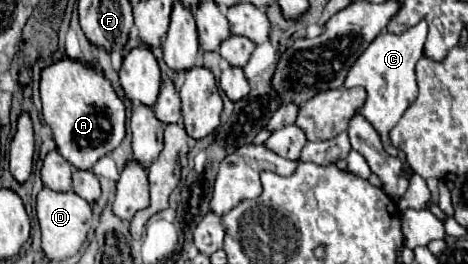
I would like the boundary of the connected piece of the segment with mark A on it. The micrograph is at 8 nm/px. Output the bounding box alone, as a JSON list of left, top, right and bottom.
[40,59,124,169]

